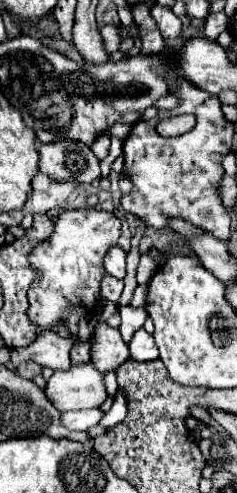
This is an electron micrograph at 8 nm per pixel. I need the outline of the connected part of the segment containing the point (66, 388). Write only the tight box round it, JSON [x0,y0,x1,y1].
[44,362,108,412]

